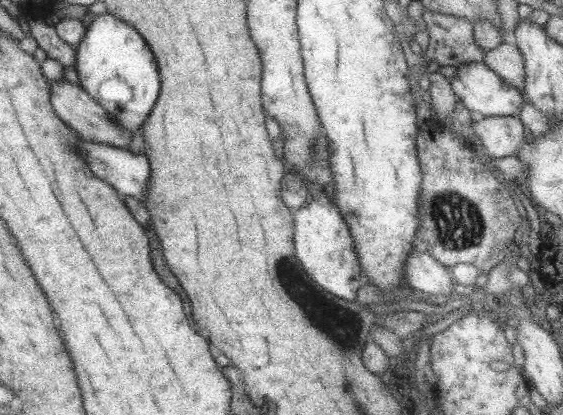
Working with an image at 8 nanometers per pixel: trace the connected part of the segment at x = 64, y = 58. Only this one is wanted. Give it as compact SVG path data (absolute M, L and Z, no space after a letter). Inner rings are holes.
M28 18L27 24L29 35L36 41L38 48L42 49L48 57L58 60L63 67L73 68L75 64L75 50L56 35L54 27L47 25L44 20L39 18Z

